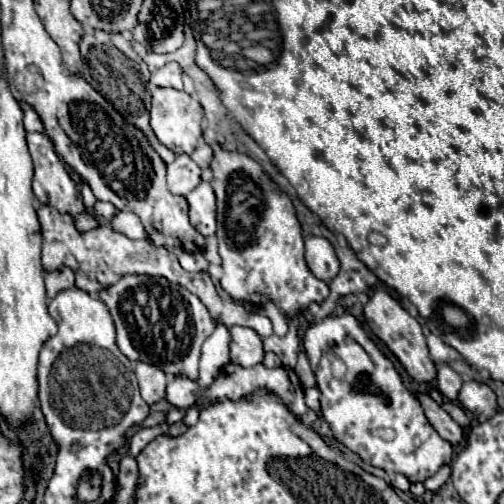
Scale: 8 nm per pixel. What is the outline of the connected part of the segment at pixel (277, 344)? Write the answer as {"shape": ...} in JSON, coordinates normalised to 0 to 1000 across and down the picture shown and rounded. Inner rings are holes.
{"shape":[[[589,629],[581,633],[567,631],[571,639],[571,661],[563,669],[548,669],[536,665],[524,673],[524,696],[540,696],[558,712],[560,726],[567,732],[583,732],[587,728],[587,712],[595,700],[595,673],[591,673],[593,635]]]}

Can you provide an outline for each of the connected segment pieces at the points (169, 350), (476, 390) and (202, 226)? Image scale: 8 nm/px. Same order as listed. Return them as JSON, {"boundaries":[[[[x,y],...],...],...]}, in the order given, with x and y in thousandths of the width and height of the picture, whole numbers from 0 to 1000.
{"boundaries":[[[[250,546],[230,565],[198,577],[198,593],[214,605],[214,617],[230,645],[230,685],[258,716],[286,716],[317,728],[329,744],[369,744],[373,752],[393,752],[393,716],[397,688],[429,653],[429,637],[421,637],[413,613],[389,585],[365,577],[365,569],[349,569],[329,554],[310,554],[294,546]]],[[[944,756],[921,760],[921,768],[909,784],[909,796],[921,812],[929,812],[940,823],[960,827],[960,831],[972,831],[988,815],[984,780],[960,760],[944,760]]],[[[401,359],[389,375],[369,387],[377,407],[377,442],[405,466],[407,472],[429,462],[429,387],[421,367]]]]}

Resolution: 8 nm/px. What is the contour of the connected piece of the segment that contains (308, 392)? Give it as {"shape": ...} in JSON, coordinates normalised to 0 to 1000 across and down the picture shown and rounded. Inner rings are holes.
{"shape":[[[629,768],[603,774],[605,800],[625,817],[635,815],[635,776]]]}

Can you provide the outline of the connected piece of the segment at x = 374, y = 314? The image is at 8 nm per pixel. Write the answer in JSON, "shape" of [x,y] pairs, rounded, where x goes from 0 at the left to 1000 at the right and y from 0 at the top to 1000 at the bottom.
{"shape":[[[746,573],[734,585],[730,605],[722,609],[722,629],[726,629],[726,641],[738,649],[742,665],[770,685],[770,692],[794,712],[794,720],[806,728],[806,736],[817,752],[825,752],[833,760],[865,756],[865,724],[853,712],[845,669],[837,661],[837,645],[821,629],[813,629],[813,621],[790,597],[782,597],[766,577]]]}

